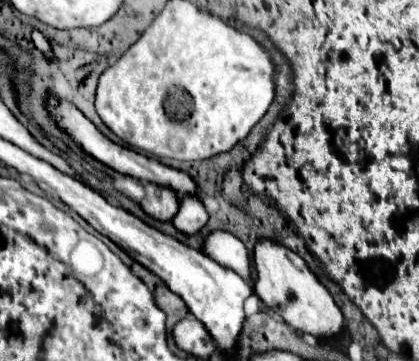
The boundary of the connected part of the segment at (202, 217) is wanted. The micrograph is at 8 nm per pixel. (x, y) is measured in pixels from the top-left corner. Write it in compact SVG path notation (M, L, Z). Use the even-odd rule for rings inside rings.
M184 195L180 201L180 211L174 217L174 227L182 233L198 233L208 221L208 211L198 195Z

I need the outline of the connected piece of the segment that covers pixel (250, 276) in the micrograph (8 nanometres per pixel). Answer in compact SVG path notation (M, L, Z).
M216 229L204 239L204 255L216 261L218 265L232 269L238 273L246 283L254 283L254 273L252 273L252 263L250 263L250 253L246 245L230 231Z

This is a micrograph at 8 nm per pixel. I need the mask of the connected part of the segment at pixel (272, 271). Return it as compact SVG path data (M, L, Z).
M260 239L254 247L254 269L256 283L254 291L264 301L264 305L280 315L290 327L302 333L310 333L314 337L334 337L344 327L344 315L334 303L328 289L316 279L316 275L308 269L304 259L296 255L292 249L284 247L274 239Z

